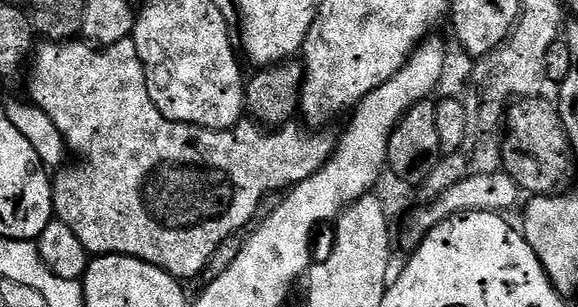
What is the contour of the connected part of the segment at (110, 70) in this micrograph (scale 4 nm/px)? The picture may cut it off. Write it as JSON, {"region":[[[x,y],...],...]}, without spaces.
{"region":[[[76,38],[67,42],[44,42],[41,45],[41,48],[39,45],[33,51],[30,57],[30,67],[26,72],[28,92],[32,95],[28,96],[32,104],[40,107],[50,116],[67,144],[67,151],[72,154],[77,152],[84,159],[81,164],[76,164],[73,168],[64,166],[55,173],[52,180],[52,211],[55,219],[70,226],[70,230],[74,230],[74,234],[78,234],[78,240],[90,254],[133,256],[139,260],[145,260],[147,264],[163,268],[165,272],[170,273],[181,282],[189,282],[188,280],[194,279],[204,267],[213,263],[212,255],[224,239],[237,235],[241,231],[239,228],[244,228],[252,219],[254,219],[253,221],[257,219],[256,211],[259,210],[260,203],[263,202],[267,192],[276,192],[279,188],[291,190],[296,185],[306,182],[306,178],[315,174],[332,156],[334,136],[324,132],[328,130],[303,132],[296,122],[289,122],[275,130],[265,130],[255,122],[241,122],[232,128],[216,132],[212,128],[195,128],[193,124],[179,124],[176,120],[168,120],[156,109],[150,98],[148,83],[144,77],[144,64],[140,61],[136,44],[130,38],[97,48],[93,47],[91,43],[81,42]]]}

